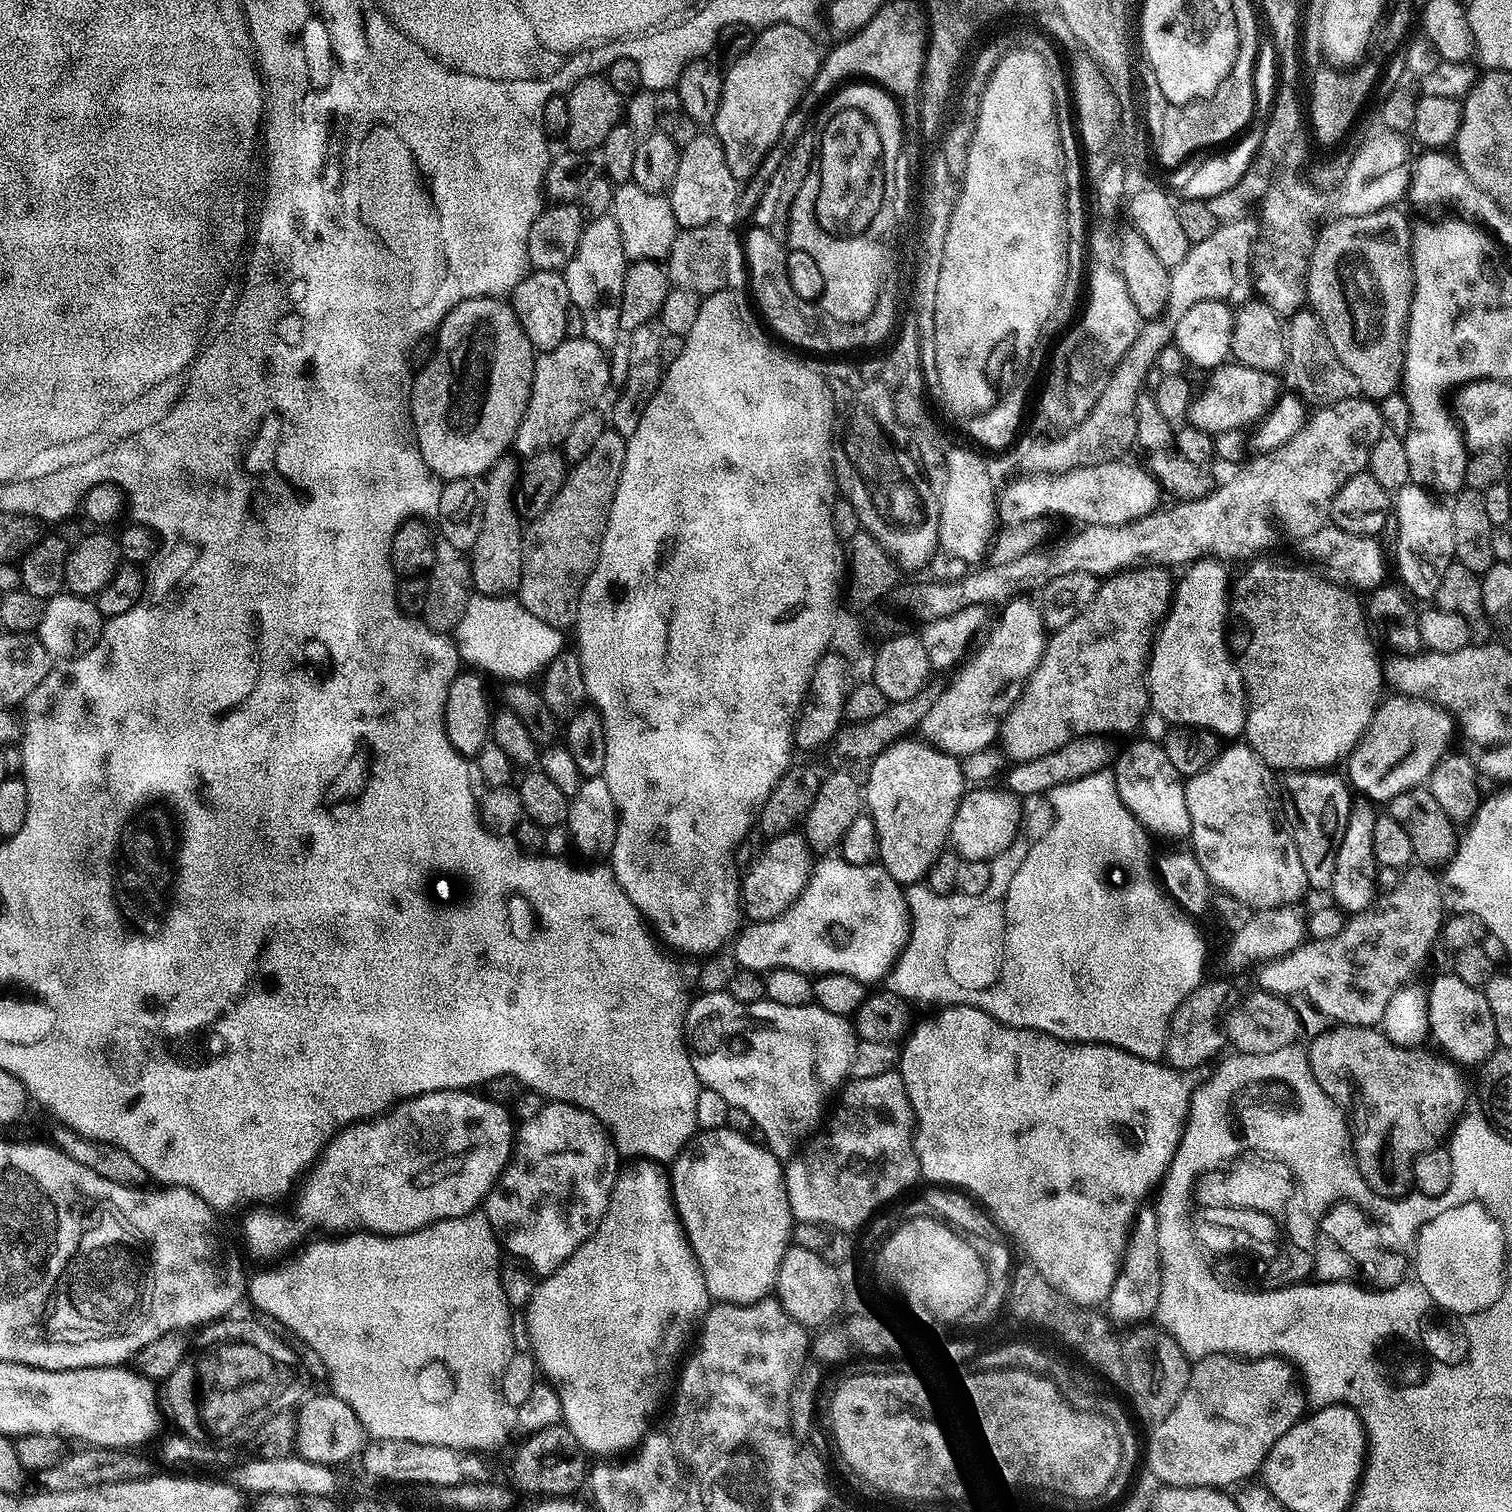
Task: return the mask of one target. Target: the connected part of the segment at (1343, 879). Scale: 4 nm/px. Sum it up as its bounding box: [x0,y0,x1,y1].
[1330,798,1378,914]

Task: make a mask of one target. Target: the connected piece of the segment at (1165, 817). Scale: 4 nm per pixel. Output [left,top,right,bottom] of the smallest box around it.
[1114,740,1192,841]

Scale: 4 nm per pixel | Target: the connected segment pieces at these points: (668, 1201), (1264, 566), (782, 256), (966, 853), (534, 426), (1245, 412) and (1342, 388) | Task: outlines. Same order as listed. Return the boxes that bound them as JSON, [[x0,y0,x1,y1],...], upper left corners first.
[[523,1158,710,1458],[1230,558,1386,774],[746,227,820,351],[950,786,1021,862],[515,338,610,458],[1187,362,1278,432],[1284,306,1361,406]]

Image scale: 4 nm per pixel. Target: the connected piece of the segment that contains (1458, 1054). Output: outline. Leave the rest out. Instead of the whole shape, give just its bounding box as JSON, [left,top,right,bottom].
[1427,974,1498,1066]

